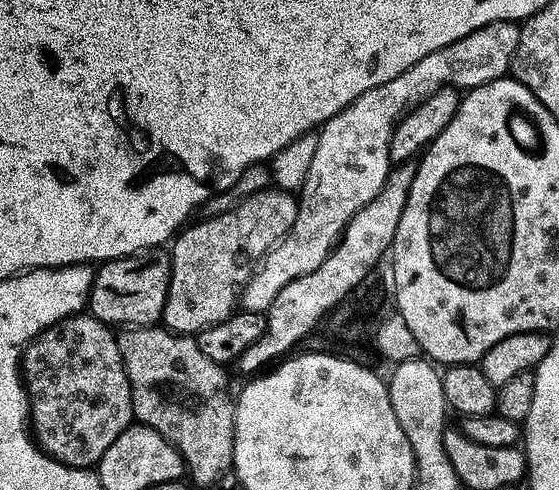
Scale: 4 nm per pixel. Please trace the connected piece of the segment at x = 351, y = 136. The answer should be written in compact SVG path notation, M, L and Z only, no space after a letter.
M514 21L493 23L469 35L464 41L459 41L456 45L450 45L429 55L429 59L421 59L417 67L393 79L393 83L385 83L385 87L376 87L373 91L369 91L357 103L341 111L341 115L333 118L328 125L324 125L317 137L319 146L313 155L313 167L301 190L297 223L289 236L280 245L276 245L260 264L255 276L243 291L242 308L248 313L267 313L273 307L277 295L281 295L281 291L285 291L289 283L313 275L313 271L317 271L317 267L321 267L325 259L329 259L331 252L339 246L339 242L343 240L343 233L352 219L361 211L365 211L365 207L369 207L381 195L388 179L391 178L393 172L391 144L395 126L412 111L431 100L433 95L440 93L442 89L450 87L456 91L470 91L508 76L511 73L511 61L515 58L522 34L522 28Z

